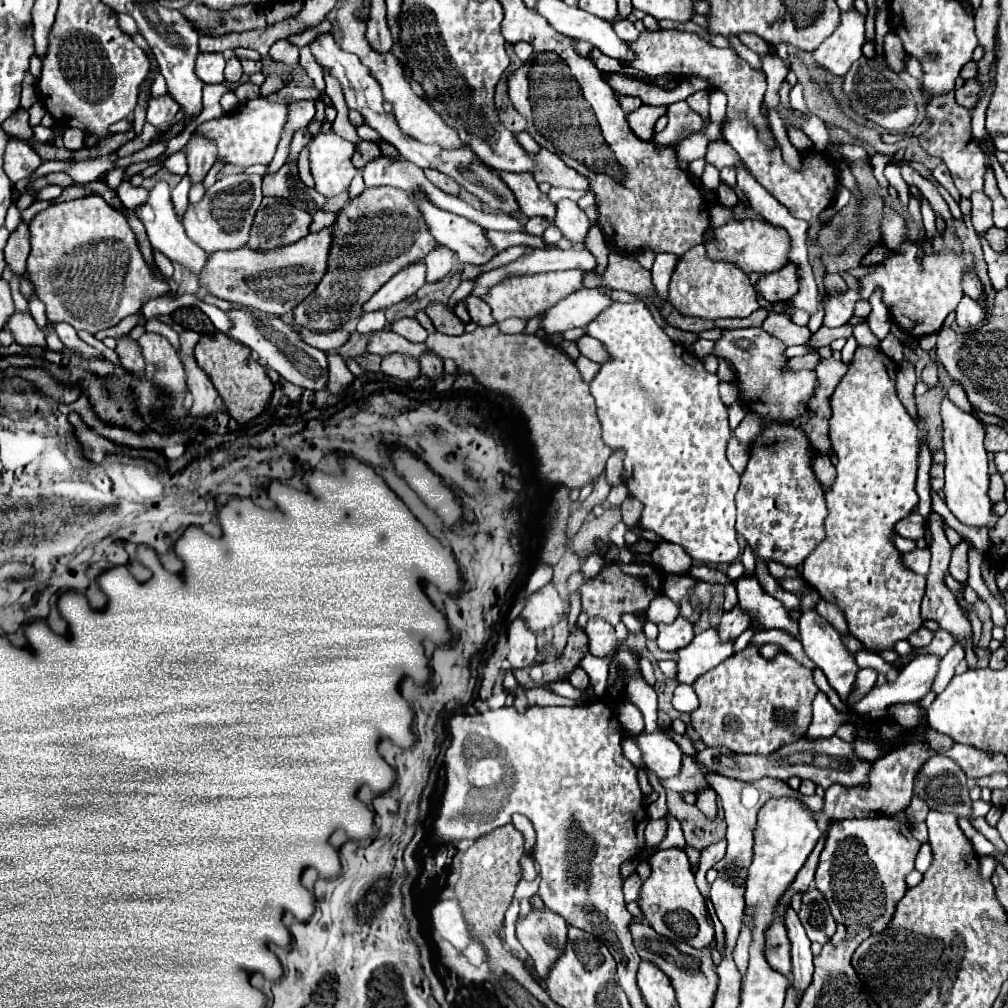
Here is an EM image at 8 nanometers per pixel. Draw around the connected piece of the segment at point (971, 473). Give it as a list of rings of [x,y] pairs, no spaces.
[[[950,399],[942,401],[942,423],[944,423],[944,453],[946,453],[946,485],[944,485],[944,493],[946,493],[946,505],[952,511],[952,515],[970,527],[986,527],[988,531],[992,531],[998,523],[998,515],[992,511],[994,503],[988,497],[988,459],[986,459],[986,449],[982,445],[984,441],[984,425],[974,419],[970,413],[964,413],[962,409],[958,409]]]

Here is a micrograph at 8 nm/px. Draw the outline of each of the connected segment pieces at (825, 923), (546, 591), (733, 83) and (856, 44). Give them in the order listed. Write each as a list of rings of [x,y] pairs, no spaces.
[[[814,887],[802,895],[802,907],[798,911],[798,917],[804,925],[810,941],[824,945],[836,933],[836,921],[830,913],[830,907],[828,907],[824,895]]]
[[[550,581],[540,591],[532,593],[526,599],[522,617],[534,633],[556,627],[566,615],[566,601],[560,597],[555,584]]]
[[[644,29],[636,41],[630,41],[628,47],[634,51],[634,59],[618,59],[622,67],[632,67],[644,73],[646,79],[654,79],[660,75],[678,75],[678,77],[700,77],[710,83],[712,89],[722,91],[728,97],[728,109],[726,117],[746,117],[748,123],[758,129],[758,137],[764,145],[774,145],[774,135],[770,129],[770,123],[760,113],[764,93],[768,89],[766,75],[762,71],[756,71],[748,65],[748,61],[740,59],[734,49],[720,49],[712,43],[704,41],[698,33],[680,31],[680,29],[660,29],[650,31]]]
[[[852,7],[842,11],[840,27],[814,51],[814,59],[830,73],[846,75],[850,65],[862,57],[864,41],[864,15]]]

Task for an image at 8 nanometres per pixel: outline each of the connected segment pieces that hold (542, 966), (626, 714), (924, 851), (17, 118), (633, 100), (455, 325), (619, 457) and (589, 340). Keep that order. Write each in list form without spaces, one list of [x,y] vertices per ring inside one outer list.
[[[532,909],[516,923],[516,937],[528,955],[534,959],[534,969],[542,981],[546,981],[554,961],[558,961],[566,949],[566,921],[550,909]]]
[[[622,699],[618,703],[618,721],[630,735],[638,735],[644,729],[644,719],[638,707],[634,707],[628,699]]]
[[[922,843],[920,851],[918,851],[918,857],[916,857],[916,869],[920,873],[926,873],[926,869],[930,867],[930,863],[932,863],[932,849],[930,849],[928,843]]]
[[[22,107],[2,123],[2,129],[20,141],[30,141],[34,137],[34,131],[28,123],[28,111]]]
[[[620,95],[618,103],[620,103],[624,113],[632,113],[632,111],[636,111],[642,105],[642,101],[638,97],[630,97],[630,95]]]
[[[430,303],[426,307],[426,315],[432,319],[436,325],[436,331],[446,333],[446,335],[462,335],[464,333],[464,323],[454,315],[454,311],[446,303]]]
[[[618,450],[613,452],[607,461],[605,473],[607,481],[611,486],[619,485],[624,481],[623,456],[624,451]]]
[[[586,335],[586,337],[578,339],[576,343],[578,343],[578,349],[580,349],[580,353],[584,357],[588,357],[588,359],[600,363],[600,365],[604,365],[604,363],[608,363],[612,359],[610,353],[606,353],[606,347],[598,339],[594,339],[594,337]]]

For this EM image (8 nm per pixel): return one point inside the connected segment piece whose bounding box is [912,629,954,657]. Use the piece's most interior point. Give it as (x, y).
(943, 640)

